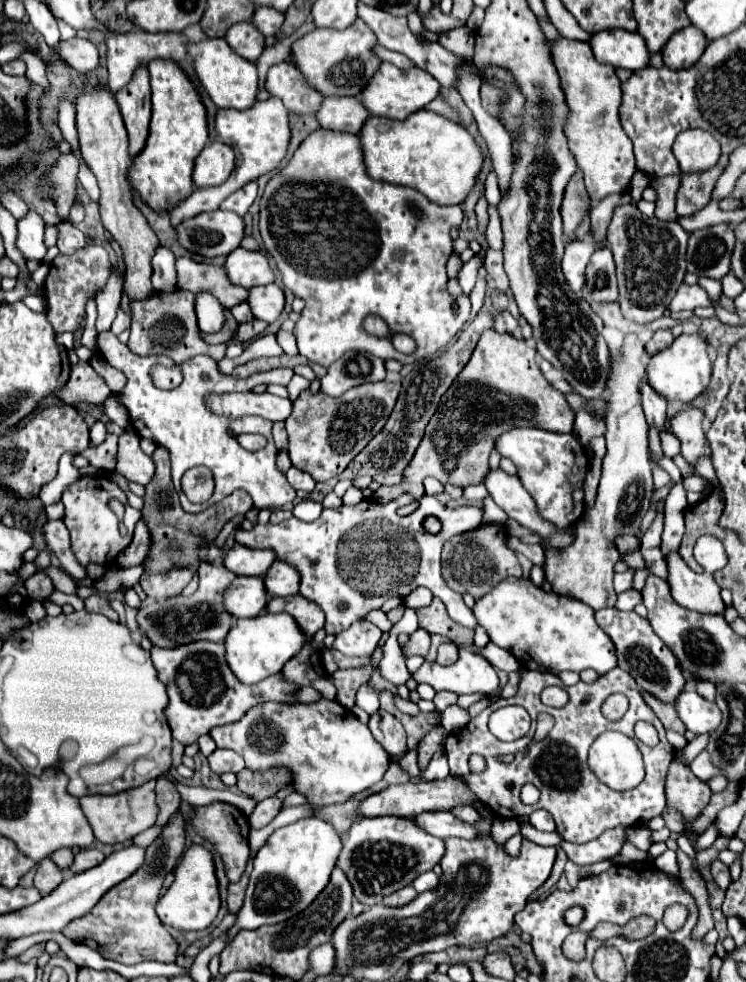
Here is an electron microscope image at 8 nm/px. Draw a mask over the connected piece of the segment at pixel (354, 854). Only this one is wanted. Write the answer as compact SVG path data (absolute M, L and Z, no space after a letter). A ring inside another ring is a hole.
M369 817L359 819L343 839L343 851L337 867L341 867L355 891L355 897L371 907L405 885L411 885L419 873L433 869L445 855L445 843L421 827L411 817Z

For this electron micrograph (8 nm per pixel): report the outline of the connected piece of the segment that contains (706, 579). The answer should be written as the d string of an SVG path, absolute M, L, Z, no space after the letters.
M671 551L667 555L669 567L669 587L673 599L693 611L699 613L723 613L725 605L719 595L721 587L709 573L695 573L681 559L679 551Z

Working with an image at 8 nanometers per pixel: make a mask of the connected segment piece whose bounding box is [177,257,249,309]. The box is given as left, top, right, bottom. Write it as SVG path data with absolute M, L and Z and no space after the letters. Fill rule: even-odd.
M189 257L177 259L177 287L187 289L191 293L211 291L225 307L235 307L249 297L249 289L241 285L233 285L227 277L223 265L213 263L197 263Z

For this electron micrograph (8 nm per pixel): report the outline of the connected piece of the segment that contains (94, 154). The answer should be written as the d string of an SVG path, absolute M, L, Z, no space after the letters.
M95 85L85 87L85 91L77 99L77 129L79 129L81 155L87 161L87 165L91 167L93 175L97 177L97 183L99 183L99 189L101 189L99 209L101 209L103 227L115 237L115 241L123 249L125 266L125 285L123 285L123 289L127 291L131 301L147 299L153 291L151 259L159 241L157 241L153 229L147 225L147 219L133 205L131 185L129 185L129 179L127 179L127 171L131 167L127 131L123 127L123 119L119 115L117 101L109 93L109 89L95 87Z

